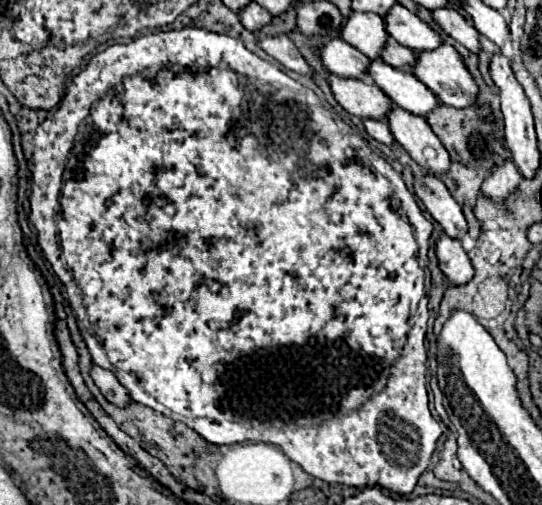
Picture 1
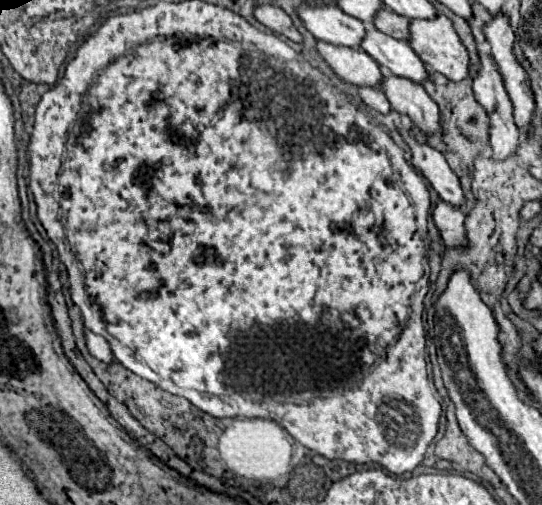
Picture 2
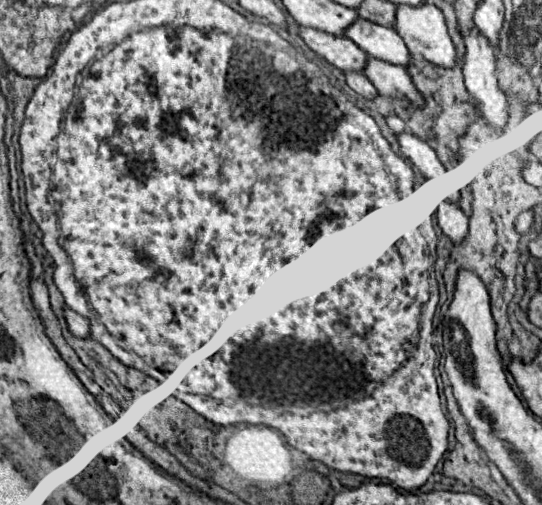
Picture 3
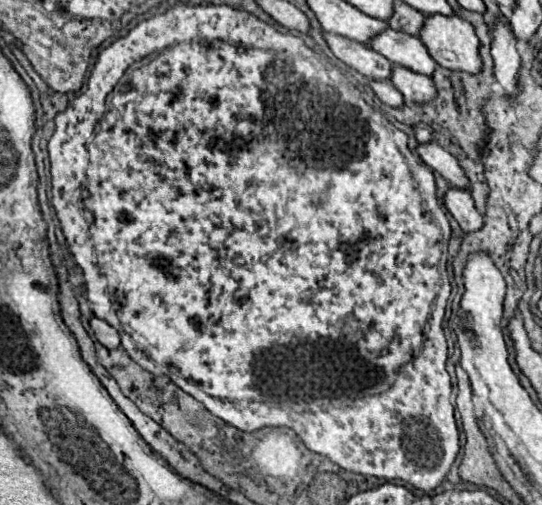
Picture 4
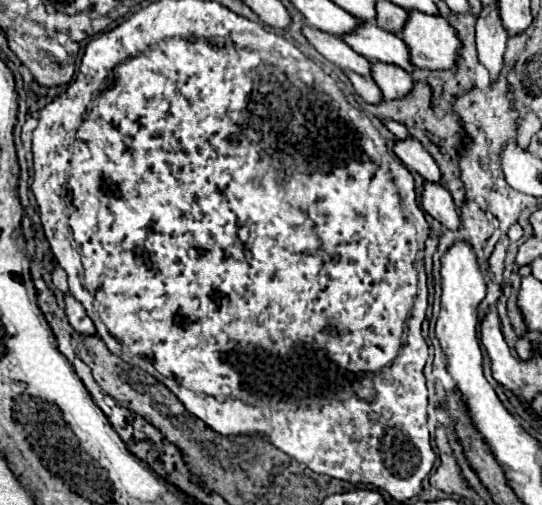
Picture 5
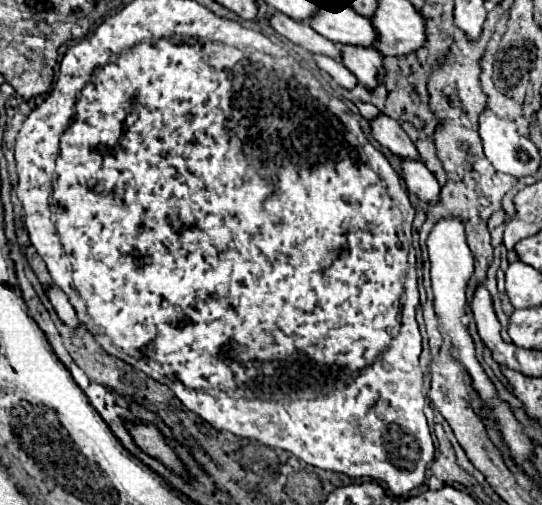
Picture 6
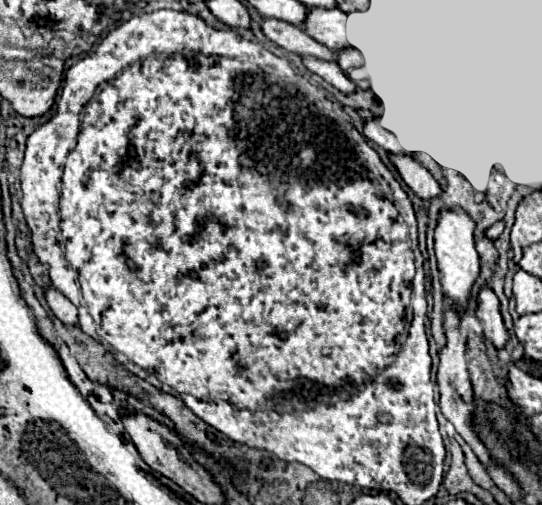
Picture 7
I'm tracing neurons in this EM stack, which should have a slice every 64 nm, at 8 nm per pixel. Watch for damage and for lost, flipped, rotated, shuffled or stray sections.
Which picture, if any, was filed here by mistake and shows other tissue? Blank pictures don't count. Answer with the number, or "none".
none

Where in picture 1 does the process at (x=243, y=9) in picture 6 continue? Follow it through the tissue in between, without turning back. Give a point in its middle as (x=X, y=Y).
(x=282, y=49)

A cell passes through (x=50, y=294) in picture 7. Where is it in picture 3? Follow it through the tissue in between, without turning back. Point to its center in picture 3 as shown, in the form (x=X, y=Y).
(x=79, y=326)

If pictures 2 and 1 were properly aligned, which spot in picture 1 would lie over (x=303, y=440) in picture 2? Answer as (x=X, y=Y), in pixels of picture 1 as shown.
(x=302, y=466)

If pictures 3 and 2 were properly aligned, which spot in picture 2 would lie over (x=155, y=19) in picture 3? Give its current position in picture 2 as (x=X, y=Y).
(x=162, y=28)

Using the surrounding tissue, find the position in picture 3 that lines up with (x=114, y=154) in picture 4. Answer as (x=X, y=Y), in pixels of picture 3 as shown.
(x=81, y=144)

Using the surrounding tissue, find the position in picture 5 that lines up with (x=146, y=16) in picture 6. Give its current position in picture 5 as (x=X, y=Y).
(x=166, y=15)

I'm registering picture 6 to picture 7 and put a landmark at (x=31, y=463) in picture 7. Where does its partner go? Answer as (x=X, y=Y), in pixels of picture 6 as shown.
(x=17, y=445)

